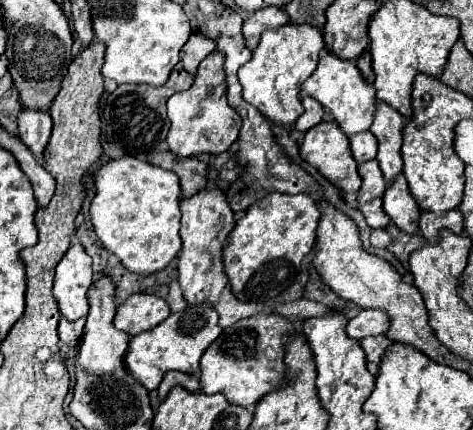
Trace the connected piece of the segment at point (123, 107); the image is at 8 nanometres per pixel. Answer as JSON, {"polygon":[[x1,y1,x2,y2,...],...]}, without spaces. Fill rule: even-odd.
{"polygon":[[181,65,173,69,169,75,169,81,163,87,151,87,151,85,119,85,113,93,107,95,101,121,107,135,107,141,121,145,121,149,137,159,145,159,149,153,165,149,165,137,169,131,169,119,165,103,167,99,177,93,185,91,193,85,193,75,189,75]]}

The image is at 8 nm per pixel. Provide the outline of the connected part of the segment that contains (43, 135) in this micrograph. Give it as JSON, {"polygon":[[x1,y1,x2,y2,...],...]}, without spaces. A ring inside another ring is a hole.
{"polygon":[[23,109,19,113,19,139,31,149,31,153,41,159,51,137,53,121,47,111]]}

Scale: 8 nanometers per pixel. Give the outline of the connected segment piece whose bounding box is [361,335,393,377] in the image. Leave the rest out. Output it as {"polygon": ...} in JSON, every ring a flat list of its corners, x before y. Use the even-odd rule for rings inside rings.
{"polygon":[[377,335,377,337,365,337,361,339,361,347,365,349,367,353,367,367,369,371,377,377,377,371,379,371,379,363,385,355,385,351,393,345,391,339,387,339,385,335]]}

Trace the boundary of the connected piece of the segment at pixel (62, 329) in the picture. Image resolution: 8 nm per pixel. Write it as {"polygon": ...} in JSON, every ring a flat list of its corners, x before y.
{"polygon":[[61,317,59,321,59,339,69,345,69,347,77,347,79,345,79,339,83,335,83,325,85,325,85,319,79,319,75,323,69,323]]}

